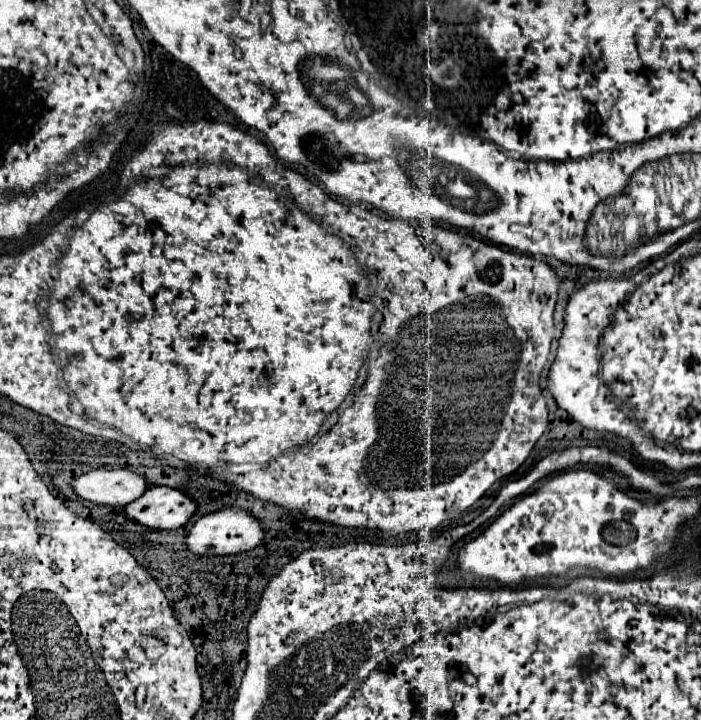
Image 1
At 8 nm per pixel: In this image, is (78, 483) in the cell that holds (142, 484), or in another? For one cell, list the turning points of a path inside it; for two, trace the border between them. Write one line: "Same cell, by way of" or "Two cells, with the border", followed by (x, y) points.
Same cell, by way of (114, 478)

